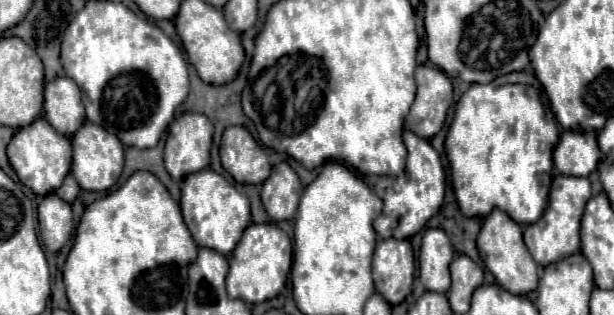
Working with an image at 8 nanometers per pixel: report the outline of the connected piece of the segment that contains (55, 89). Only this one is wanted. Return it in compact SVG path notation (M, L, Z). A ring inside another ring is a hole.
M56 77L46 85L44 117L64 137L72 137L86 121L82 91L70 77Z

